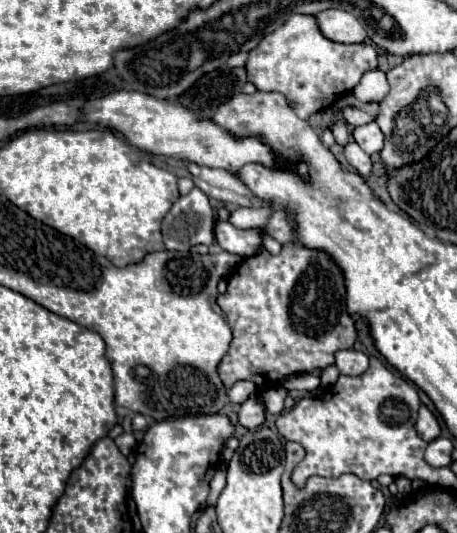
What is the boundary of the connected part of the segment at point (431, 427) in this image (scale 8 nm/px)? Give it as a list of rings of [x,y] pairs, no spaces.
[[[420,406],[420,416],[418,416],[418,422],[416,422],[416,432],[418,432],[418,436],[424,442],[432,442],[432,440],[436,440],[440,436],[440,426],[438,426],[434,414],[426,406]]]

